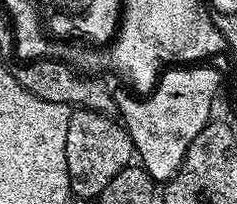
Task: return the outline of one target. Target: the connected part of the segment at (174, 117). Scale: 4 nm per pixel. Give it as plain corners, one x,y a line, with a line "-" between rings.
175,66
160,75
155,91
140,98
135,94
119,96
117,100
117,116
135,147
138,163
156,182
173,179
181,162
185,158
185,150
201,134
201,130
212,119
211,107
215,104
215,95
219,92
219,72
211,66

